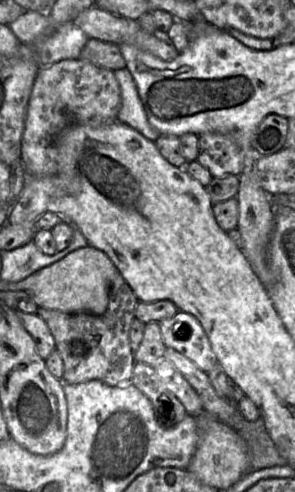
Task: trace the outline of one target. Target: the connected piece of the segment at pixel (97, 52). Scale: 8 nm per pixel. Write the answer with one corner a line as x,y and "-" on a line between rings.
95,38
88,39
77,59
111,71
126,67
118,45

